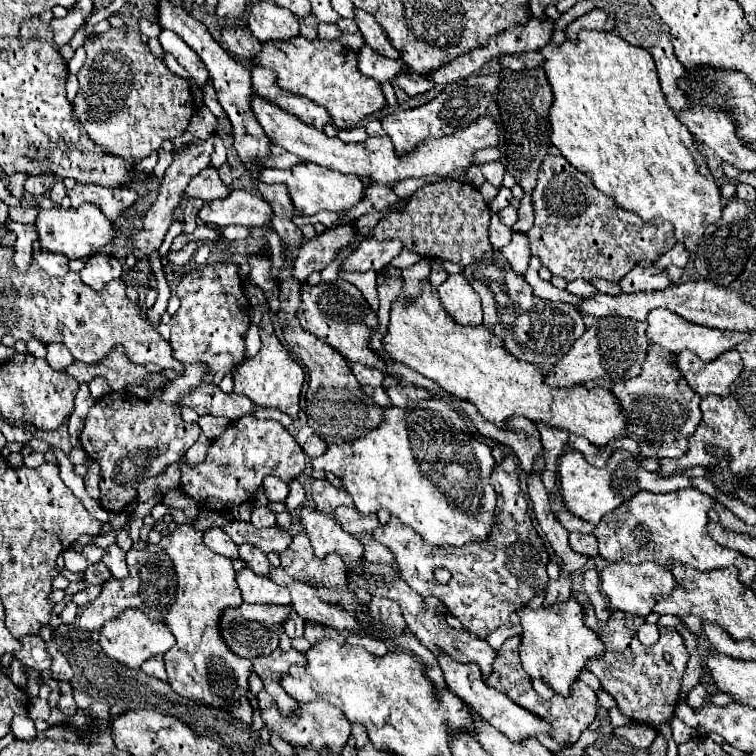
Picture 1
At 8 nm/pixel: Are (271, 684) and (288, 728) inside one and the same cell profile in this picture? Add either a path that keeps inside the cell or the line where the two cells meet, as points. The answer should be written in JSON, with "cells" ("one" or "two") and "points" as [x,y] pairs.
{"cells":"two","points":[[264,690],[276,700],[280,713],[286,717],[293,716],[297,709],[297,702]]}

